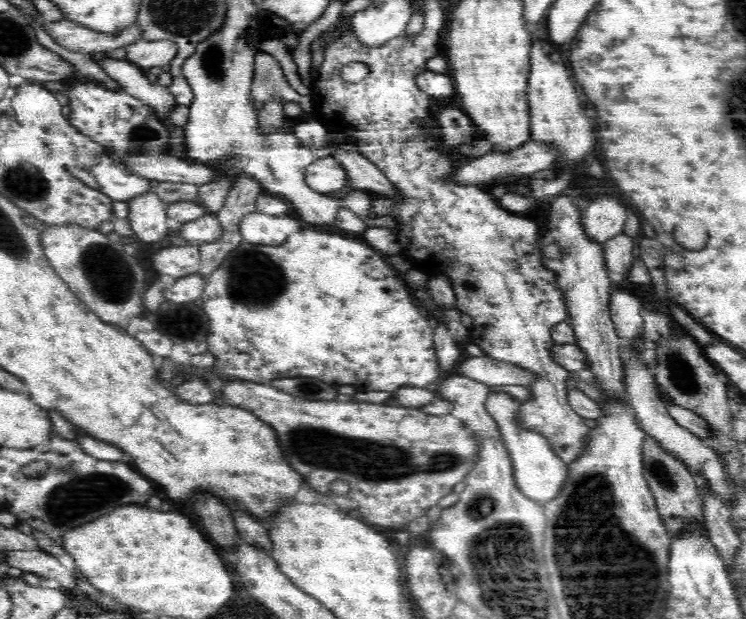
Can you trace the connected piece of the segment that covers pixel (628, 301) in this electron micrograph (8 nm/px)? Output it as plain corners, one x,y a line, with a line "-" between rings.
612,290
609,302
609,313
617,335
630,341
642,334
644,322
640,317
643,306
640,298
628,291

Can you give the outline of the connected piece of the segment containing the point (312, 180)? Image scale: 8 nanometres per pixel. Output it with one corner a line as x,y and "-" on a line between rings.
330,154
310,164
304,177
312,190
323,195
342,190
348,184
346,169

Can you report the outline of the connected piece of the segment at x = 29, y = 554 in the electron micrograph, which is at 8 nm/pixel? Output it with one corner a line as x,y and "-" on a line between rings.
39,549
31,551
3,551
8,566
20,568
23,572
32,572
41,578
56,580
60,589
67,592
76,592
74,580
76,568
64,567
55,556

